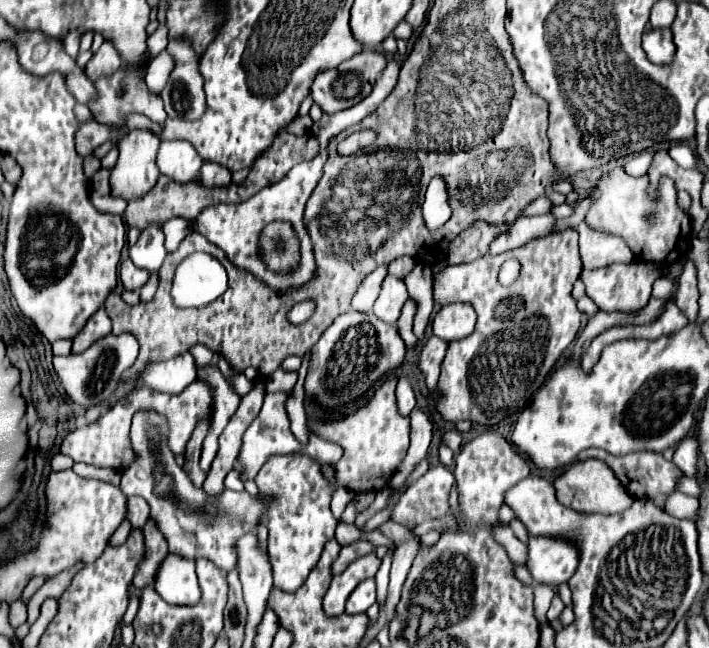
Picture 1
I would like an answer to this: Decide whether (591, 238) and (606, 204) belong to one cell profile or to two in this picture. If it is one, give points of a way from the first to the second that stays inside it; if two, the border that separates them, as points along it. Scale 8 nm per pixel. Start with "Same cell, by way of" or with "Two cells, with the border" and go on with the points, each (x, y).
Two cells, with the border (586, 220), (595, 229), (622, 237), (633, 252), (635, 259)

